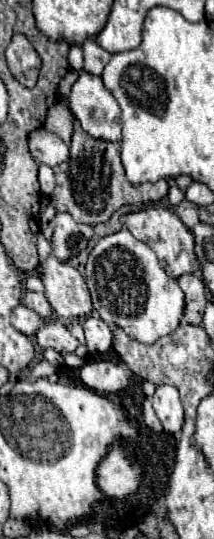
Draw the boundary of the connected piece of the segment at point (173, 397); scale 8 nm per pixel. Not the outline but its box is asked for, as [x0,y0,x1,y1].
[152,385,184,433]

